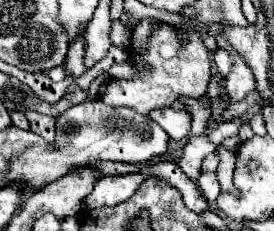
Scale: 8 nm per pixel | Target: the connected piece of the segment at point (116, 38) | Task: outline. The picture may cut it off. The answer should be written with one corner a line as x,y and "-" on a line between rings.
121,19
113,21
111,25
111,31
109,31
109,39
115,47
121,47
121,49
127,49
131,43
131,31
121,23

